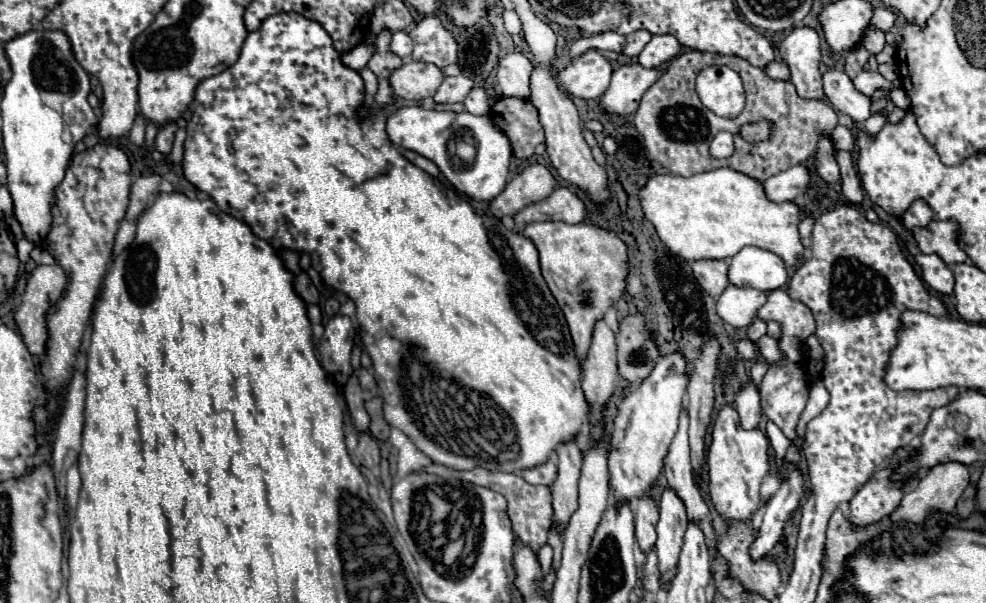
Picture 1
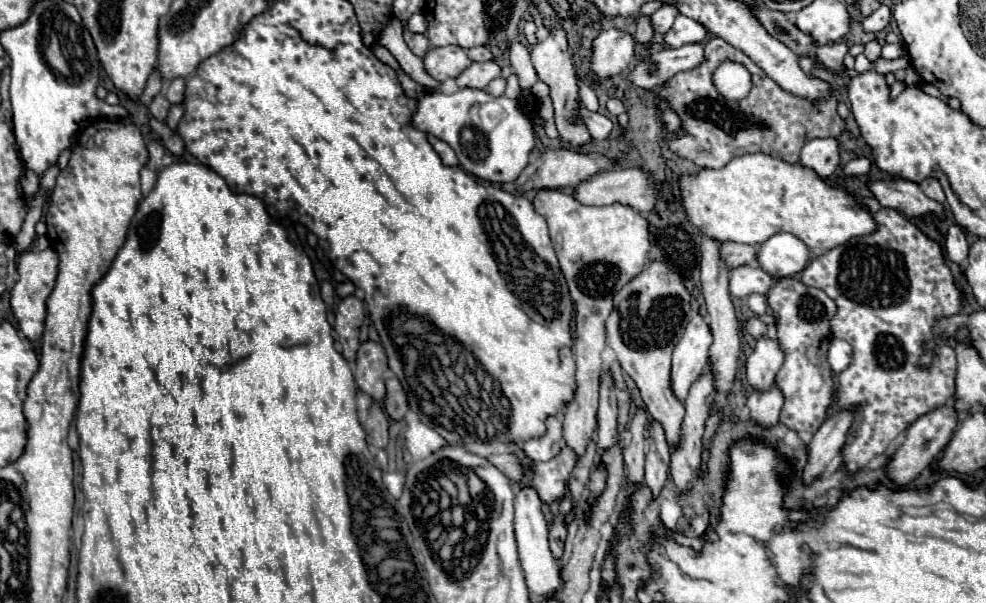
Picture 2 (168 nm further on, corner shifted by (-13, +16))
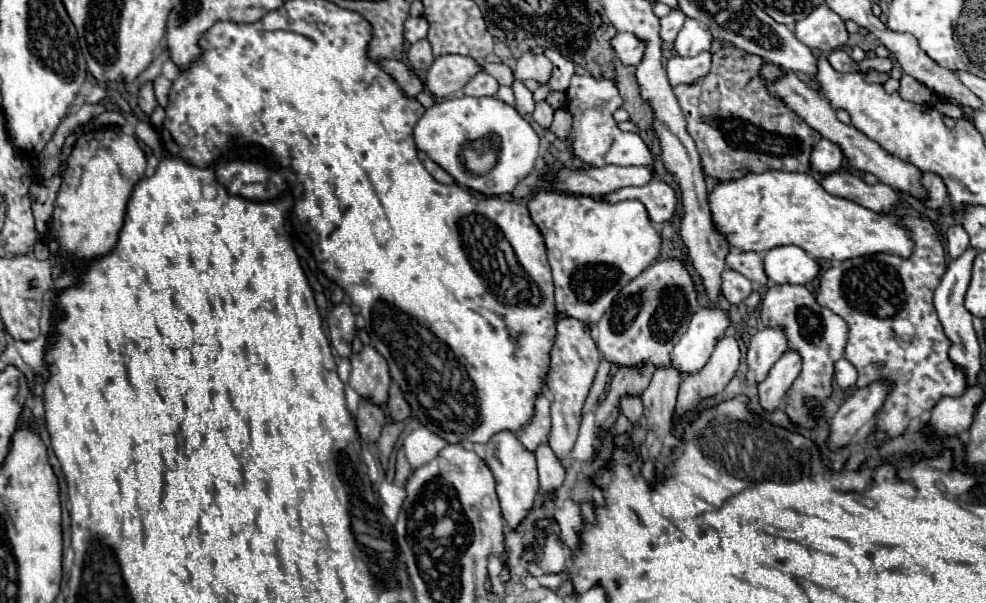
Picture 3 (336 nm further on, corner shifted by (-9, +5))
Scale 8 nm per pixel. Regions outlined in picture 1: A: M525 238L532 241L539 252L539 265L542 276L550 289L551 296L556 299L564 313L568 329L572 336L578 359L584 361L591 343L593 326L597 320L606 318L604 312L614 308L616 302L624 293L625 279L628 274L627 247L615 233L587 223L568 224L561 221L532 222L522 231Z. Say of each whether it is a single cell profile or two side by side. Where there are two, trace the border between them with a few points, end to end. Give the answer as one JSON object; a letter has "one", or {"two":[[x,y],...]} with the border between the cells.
{"A":"one"}

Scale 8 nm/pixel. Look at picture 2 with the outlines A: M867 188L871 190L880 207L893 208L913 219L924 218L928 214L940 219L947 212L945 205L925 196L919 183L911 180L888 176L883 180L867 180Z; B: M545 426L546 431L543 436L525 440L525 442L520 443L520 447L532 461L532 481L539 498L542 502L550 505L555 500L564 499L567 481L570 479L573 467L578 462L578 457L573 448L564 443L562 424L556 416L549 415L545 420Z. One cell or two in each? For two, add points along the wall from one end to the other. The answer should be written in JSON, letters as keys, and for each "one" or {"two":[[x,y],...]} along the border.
{"A":"one","B":{"two":[[564,443],[552,458],[546,461],[532,461]]}}

